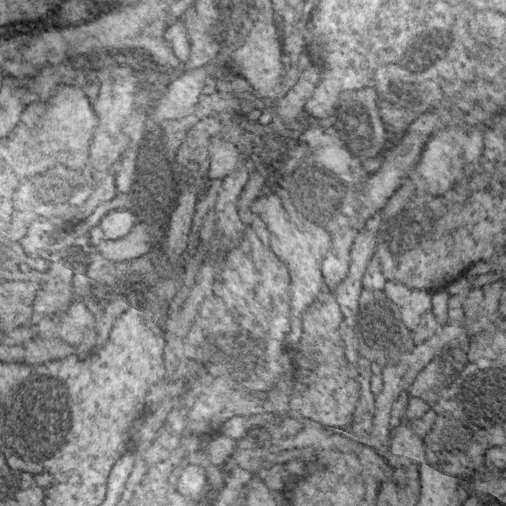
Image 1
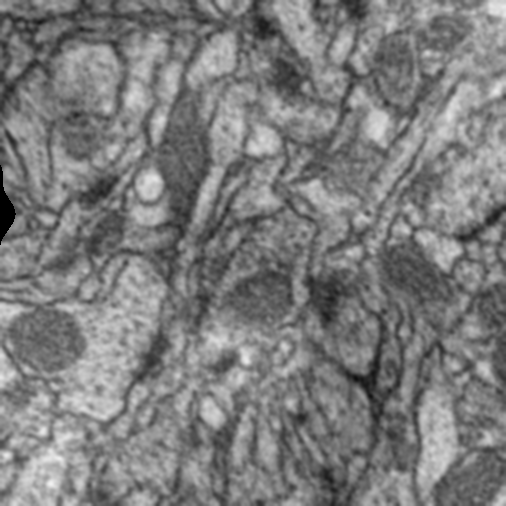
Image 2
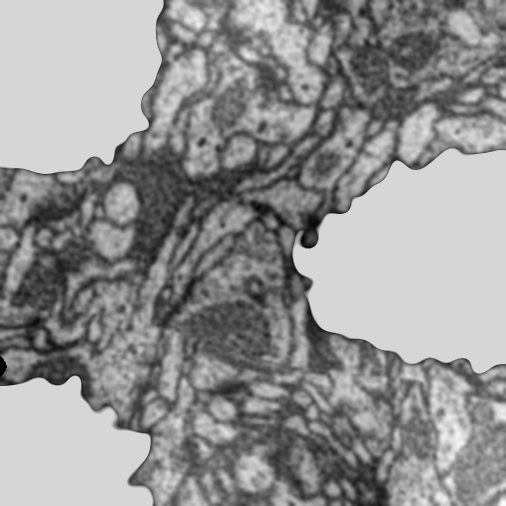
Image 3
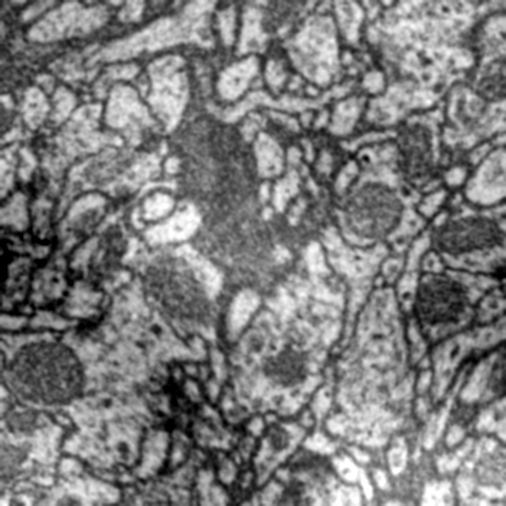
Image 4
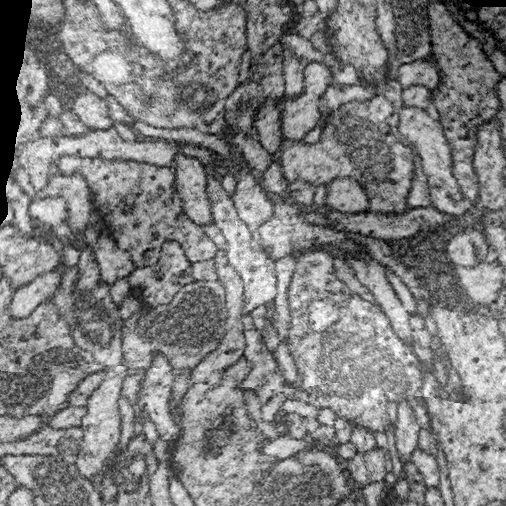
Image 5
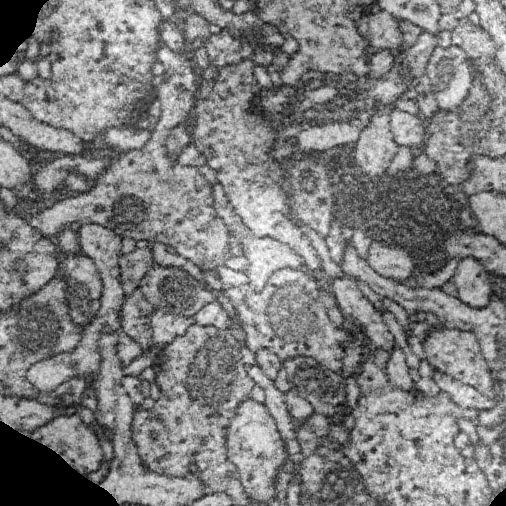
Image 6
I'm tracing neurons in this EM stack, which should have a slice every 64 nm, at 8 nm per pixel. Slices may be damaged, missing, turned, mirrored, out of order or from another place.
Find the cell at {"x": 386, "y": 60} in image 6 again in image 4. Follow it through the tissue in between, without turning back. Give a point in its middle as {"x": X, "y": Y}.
{"x": 111, "y": 284}

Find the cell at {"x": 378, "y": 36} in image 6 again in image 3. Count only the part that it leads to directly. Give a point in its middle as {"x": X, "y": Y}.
{"x": 45, "y": 294}

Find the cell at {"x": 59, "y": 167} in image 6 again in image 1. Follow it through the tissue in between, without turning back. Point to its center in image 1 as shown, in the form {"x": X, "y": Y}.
{"x": 375, "y": 466}

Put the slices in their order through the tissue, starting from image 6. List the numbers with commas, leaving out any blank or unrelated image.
6, 4, 1, 2, 3, 5

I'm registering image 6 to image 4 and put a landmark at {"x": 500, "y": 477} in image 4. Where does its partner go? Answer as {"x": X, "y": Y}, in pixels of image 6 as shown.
{"x": 10, "y": 268}

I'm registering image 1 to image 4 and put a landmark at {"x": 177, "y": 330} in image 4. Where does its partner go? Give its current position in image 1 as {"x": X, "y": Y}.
{"x": 168, "y": 354}

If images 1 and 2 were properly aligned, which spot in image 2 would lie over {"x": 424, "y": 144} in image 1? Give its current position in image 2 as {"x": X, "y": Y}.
{"x": 454, "y": 85}

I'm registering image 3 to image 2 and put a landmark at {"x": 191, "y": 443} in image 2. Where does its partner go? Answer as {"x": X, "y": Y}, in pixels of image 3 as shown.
{"x": 186, "y": 458}

